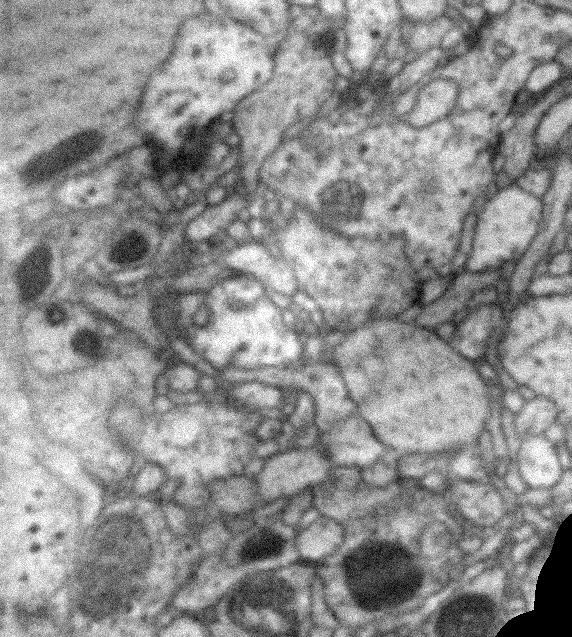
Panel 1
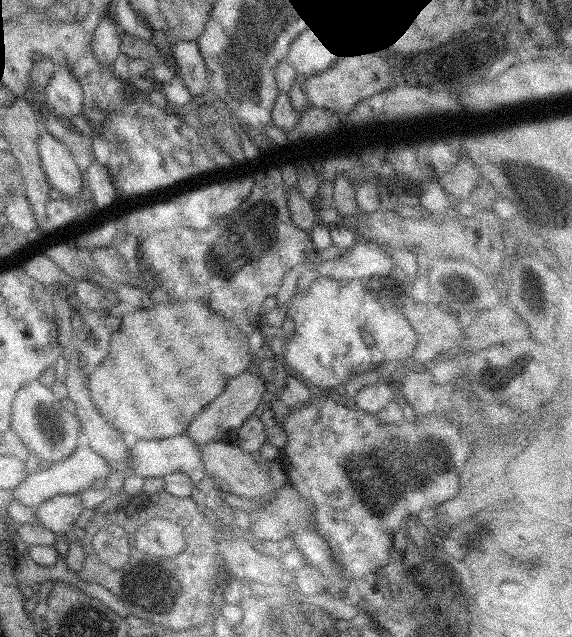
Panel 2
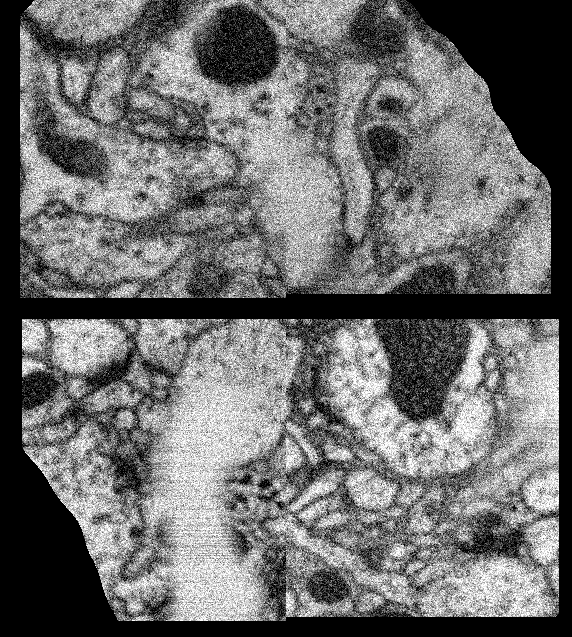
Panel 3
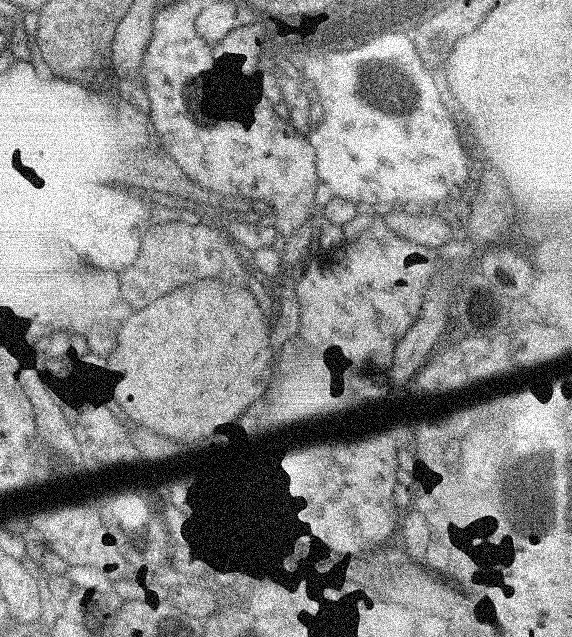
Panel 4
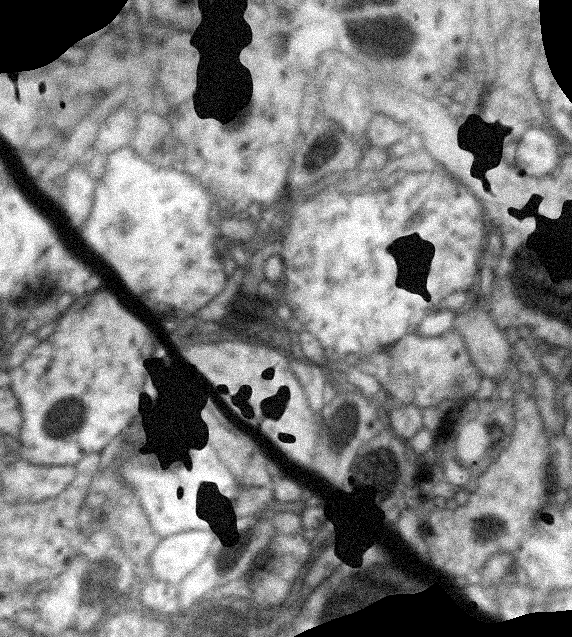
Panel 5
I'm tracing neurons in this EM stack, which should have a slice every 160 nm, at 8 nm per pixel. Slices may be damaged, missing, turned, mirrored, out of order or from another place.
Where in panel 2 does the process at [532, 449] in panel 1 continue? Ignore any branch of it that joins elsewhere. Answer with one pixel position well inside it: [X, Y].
[3, 472]

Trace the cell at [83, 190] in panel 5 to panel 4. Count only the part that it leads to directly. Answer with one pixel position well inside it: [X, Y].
[429, 231]

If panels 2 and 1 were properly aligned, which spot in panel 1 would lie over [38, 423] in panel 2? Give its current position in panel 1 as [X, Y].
[528, 431]

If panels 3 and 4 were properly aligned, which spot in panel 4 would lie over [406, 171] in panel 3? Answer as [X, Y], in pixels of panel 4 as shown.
[482, 342]

